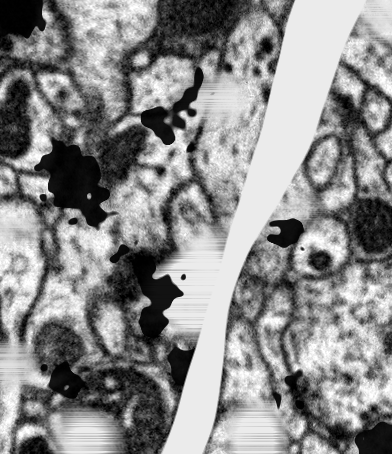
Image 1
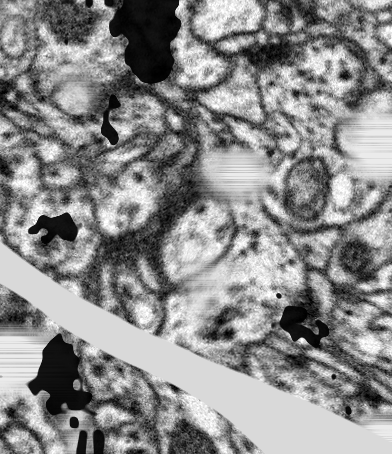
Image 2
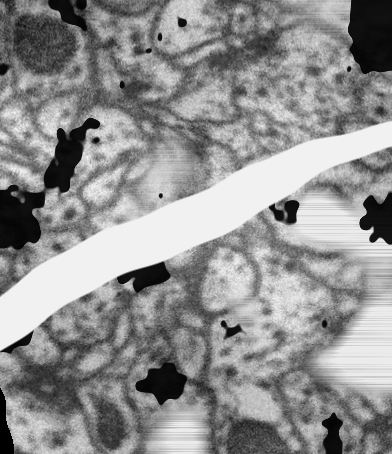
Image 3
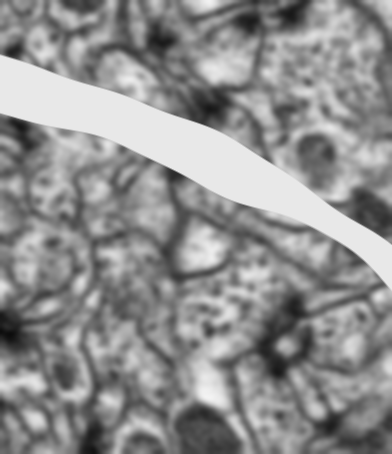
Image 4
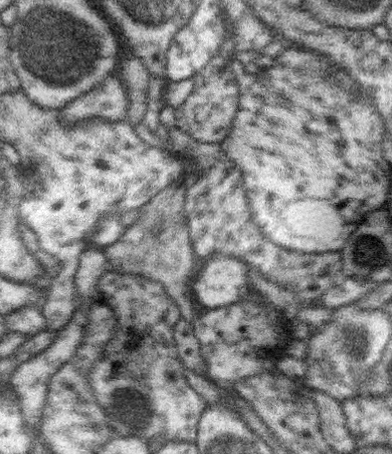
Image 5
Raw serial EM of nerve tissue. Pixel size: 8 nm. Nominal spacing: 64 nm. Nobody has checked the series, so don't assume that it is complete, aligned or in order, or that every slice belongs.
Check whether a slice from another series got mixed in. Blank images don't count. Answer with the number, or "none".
1

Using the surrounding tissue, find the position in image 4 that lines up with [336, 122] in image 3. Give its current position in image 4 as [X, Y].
[352, 104]

